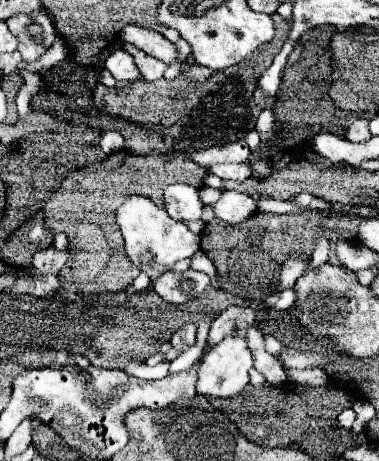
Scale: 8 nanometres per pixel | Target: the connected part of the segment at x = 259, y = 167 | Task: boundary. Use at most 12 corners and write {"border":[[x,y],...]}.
{"border":[[269,158],[251,164],[251,176],[267,178],[271,174]]}

